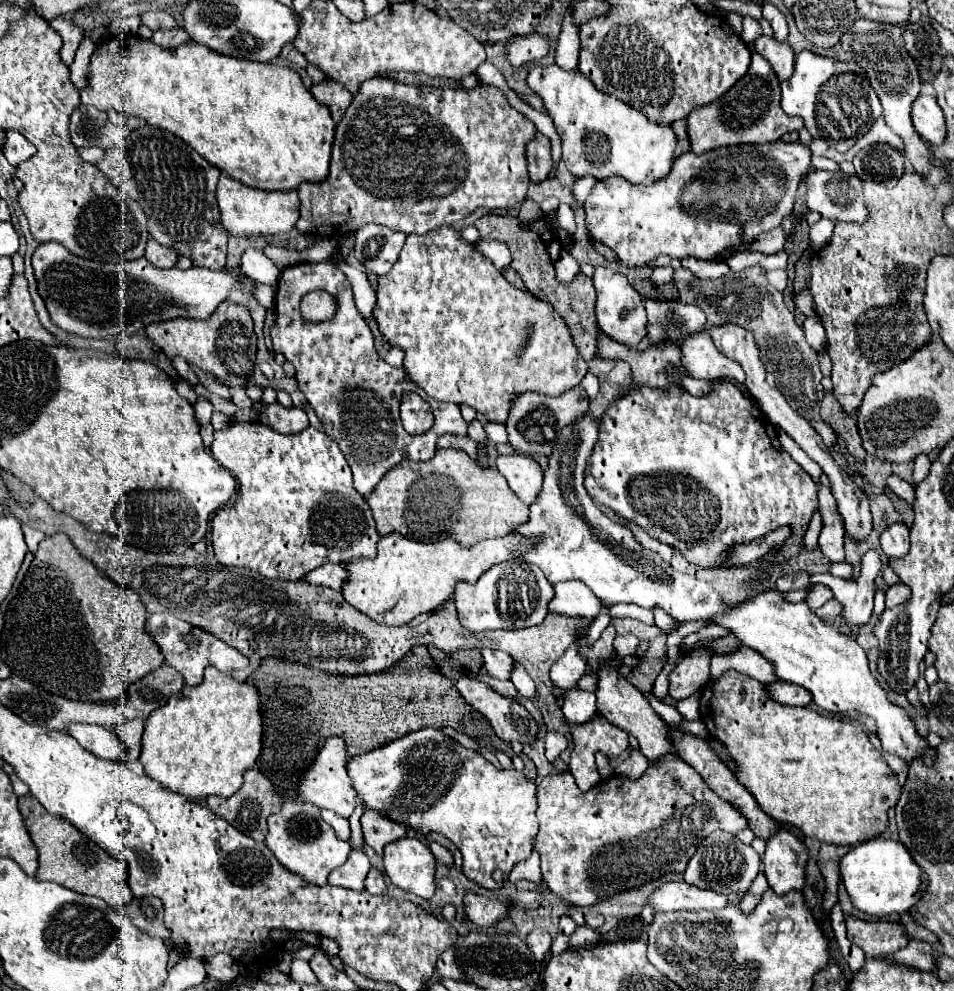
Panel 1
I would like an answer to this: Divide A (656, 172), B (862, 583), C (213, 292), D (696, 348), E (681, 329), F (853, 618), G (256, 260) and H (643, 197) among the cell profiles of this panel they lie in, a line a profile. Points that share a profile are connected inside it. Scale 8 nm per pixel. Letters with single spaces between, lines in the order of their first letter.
A
B F
C
D
E
G
H

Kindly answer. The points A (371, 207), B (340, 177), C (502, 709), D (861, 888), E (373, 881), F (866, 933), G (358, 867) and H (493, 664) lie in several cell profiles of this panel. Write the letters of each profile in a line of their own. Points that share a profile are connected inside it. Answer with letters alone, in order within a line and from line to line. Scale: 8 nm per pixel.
A B
C
D
E
F
G
H

